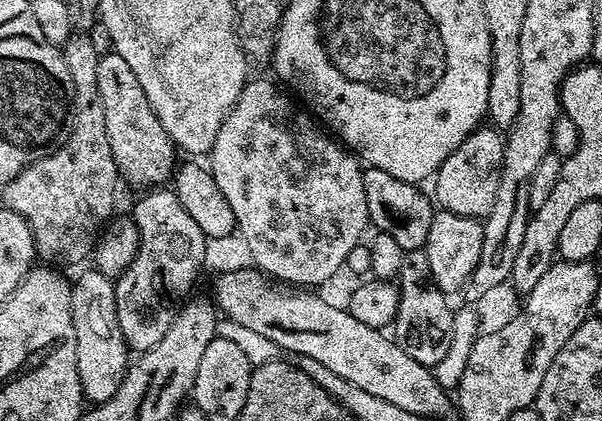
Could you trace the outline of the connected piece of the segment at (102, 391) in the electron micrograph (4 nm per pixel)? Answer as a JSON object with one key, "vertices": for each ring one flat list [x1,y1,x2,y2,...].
{"vertices":[[88,268,78,279,73,279,70,291,72,324,76,332,76,368,80,372,83,399,90,404,112,400,128,365,128,347,120,330,120,320,116,318,114,282,95,268]]}

